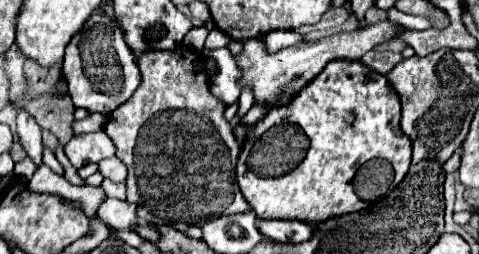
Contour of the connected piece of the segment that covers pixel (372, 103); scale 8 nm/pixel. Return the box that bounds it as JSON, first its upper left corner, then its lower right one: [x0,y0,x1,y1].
[238,60,412,224]

